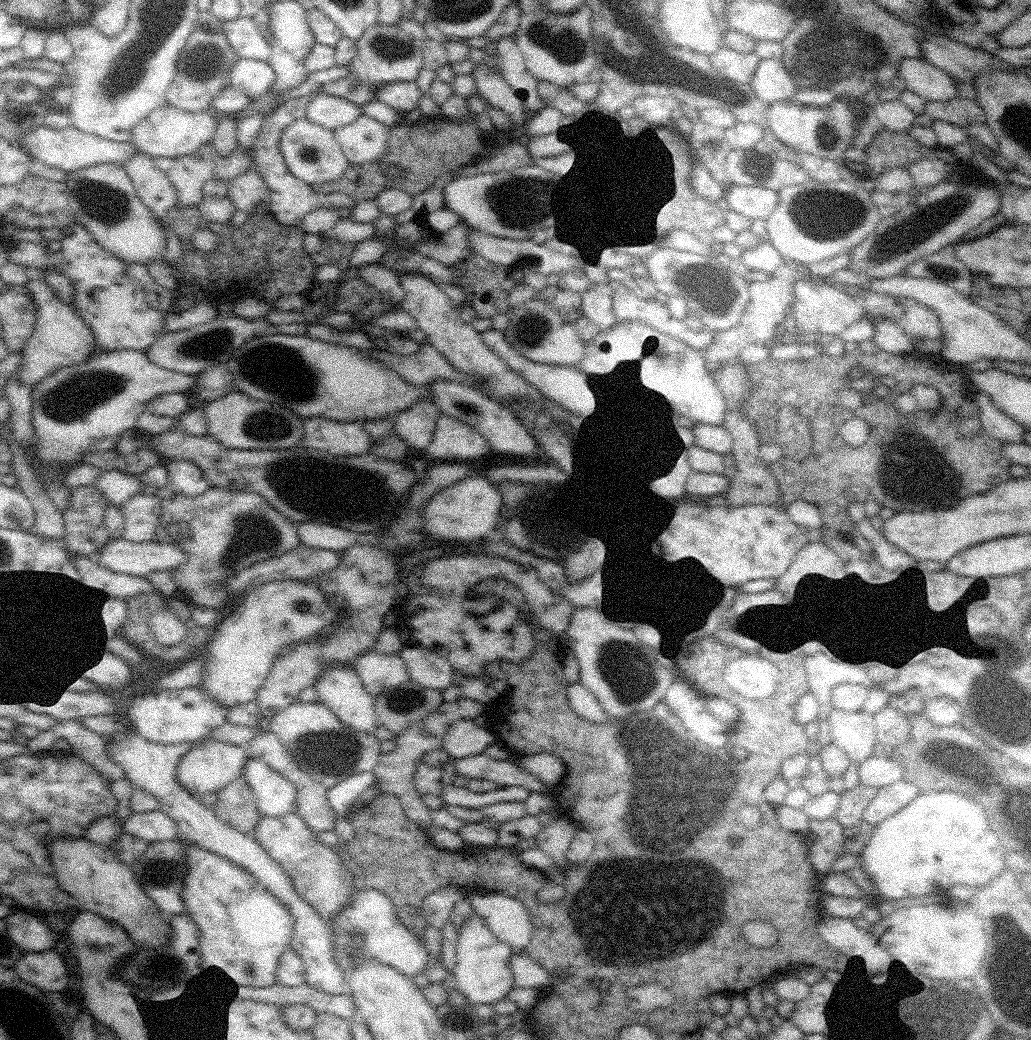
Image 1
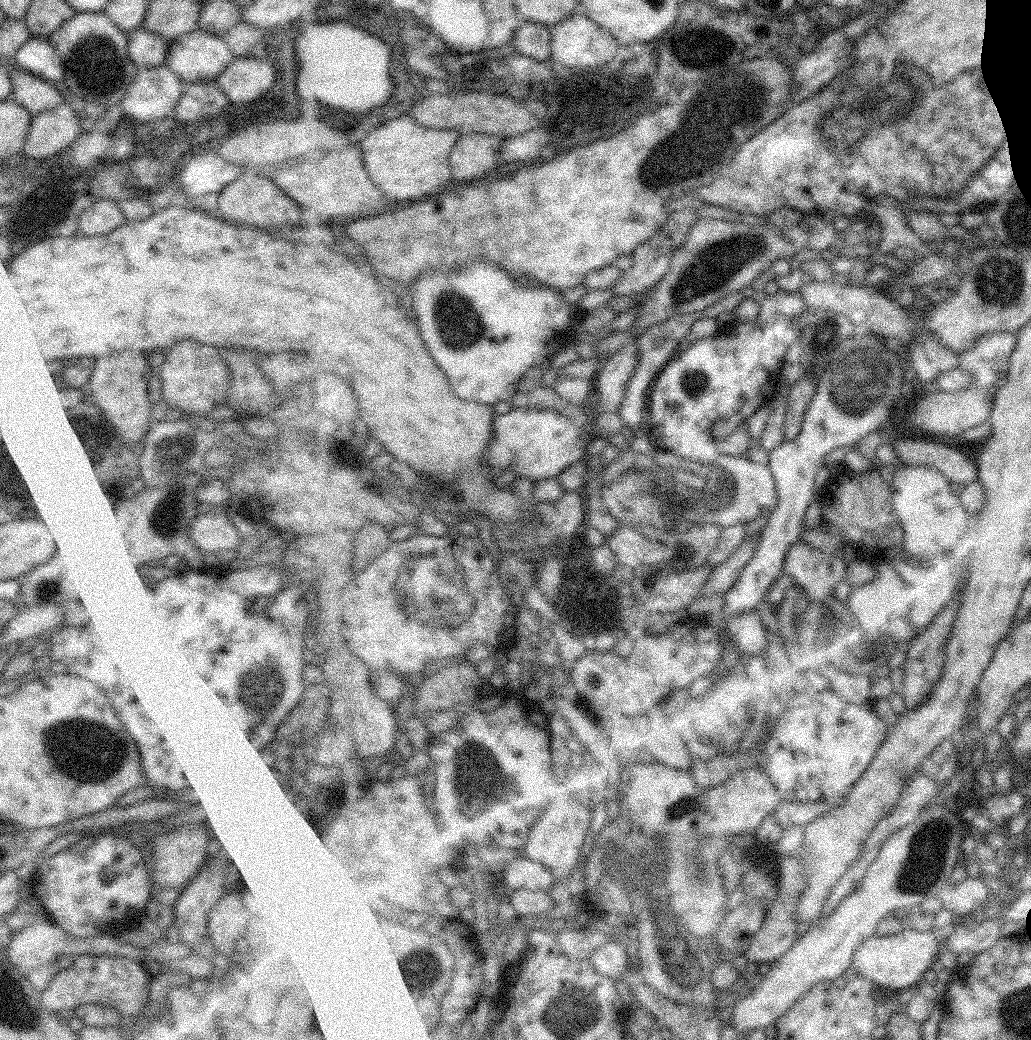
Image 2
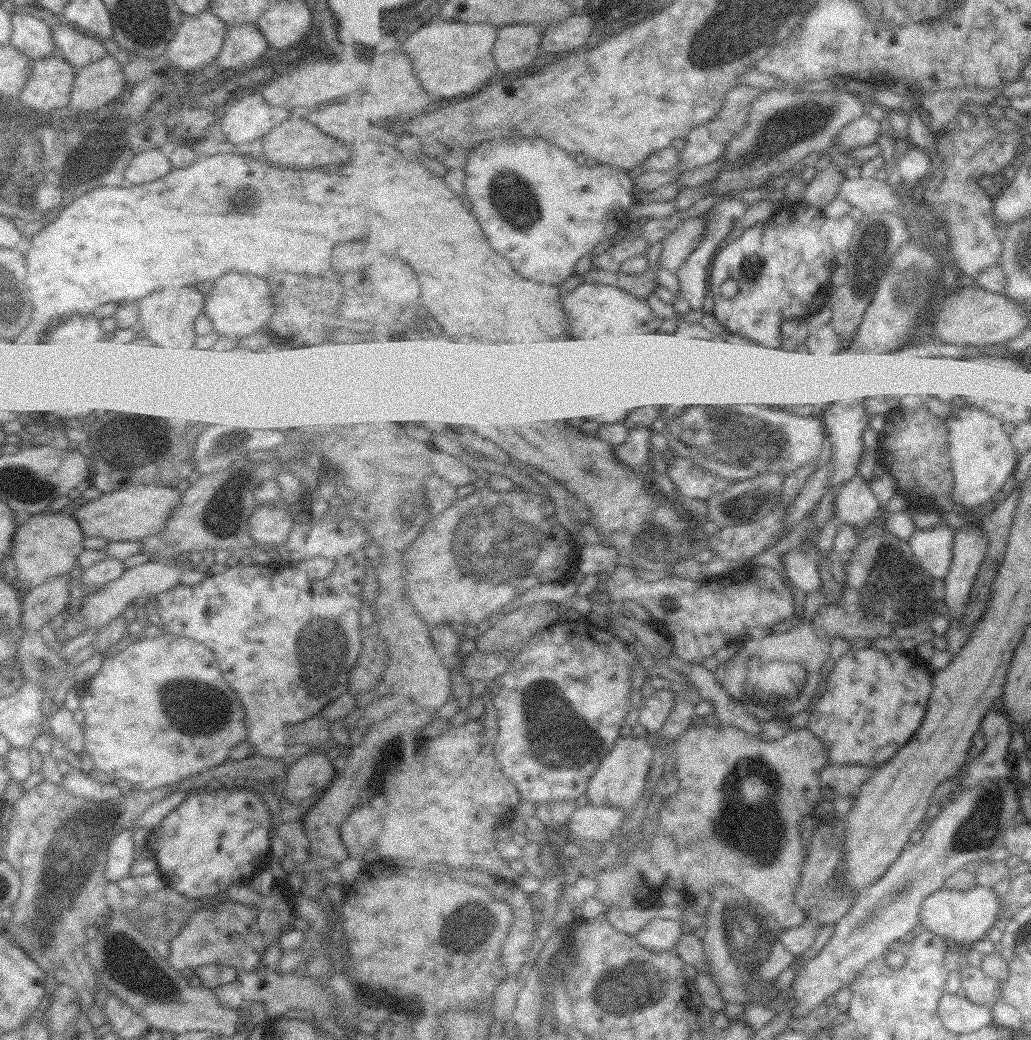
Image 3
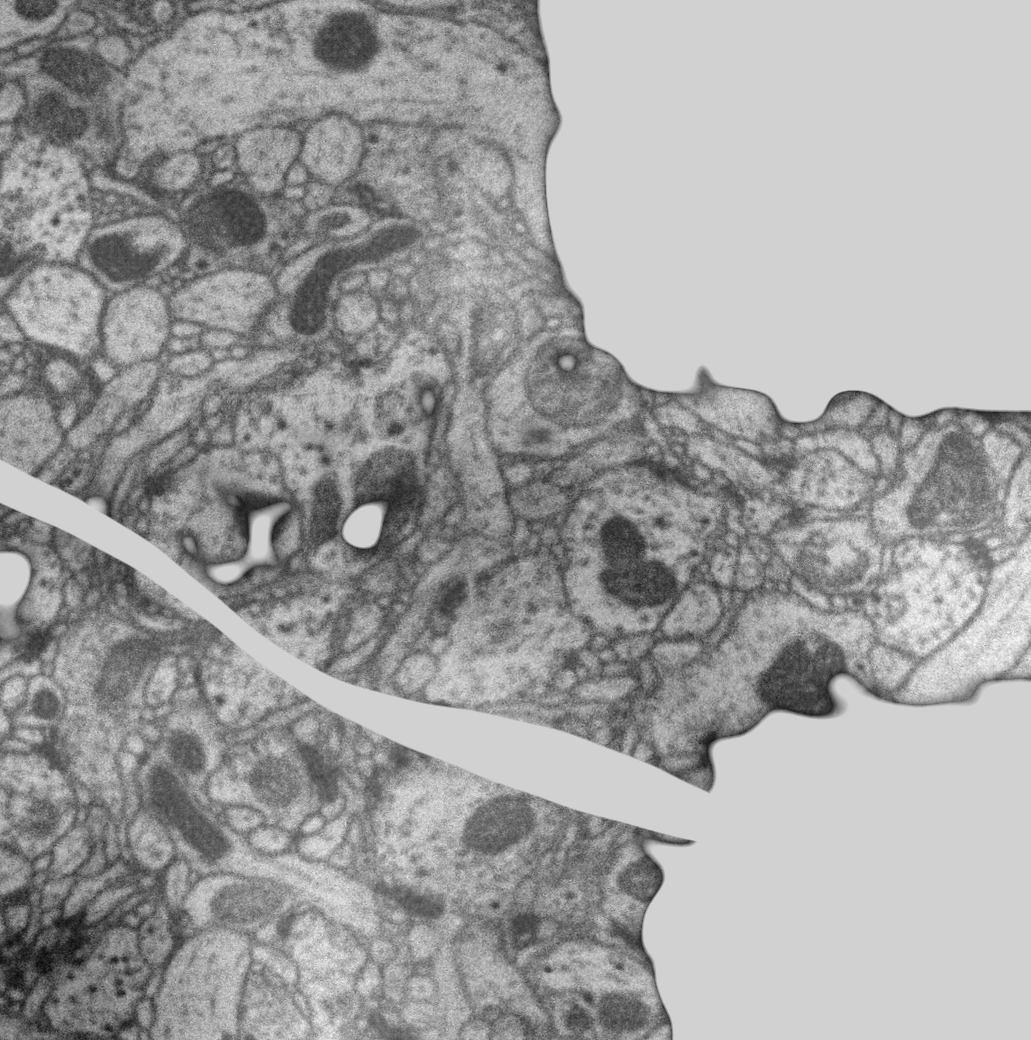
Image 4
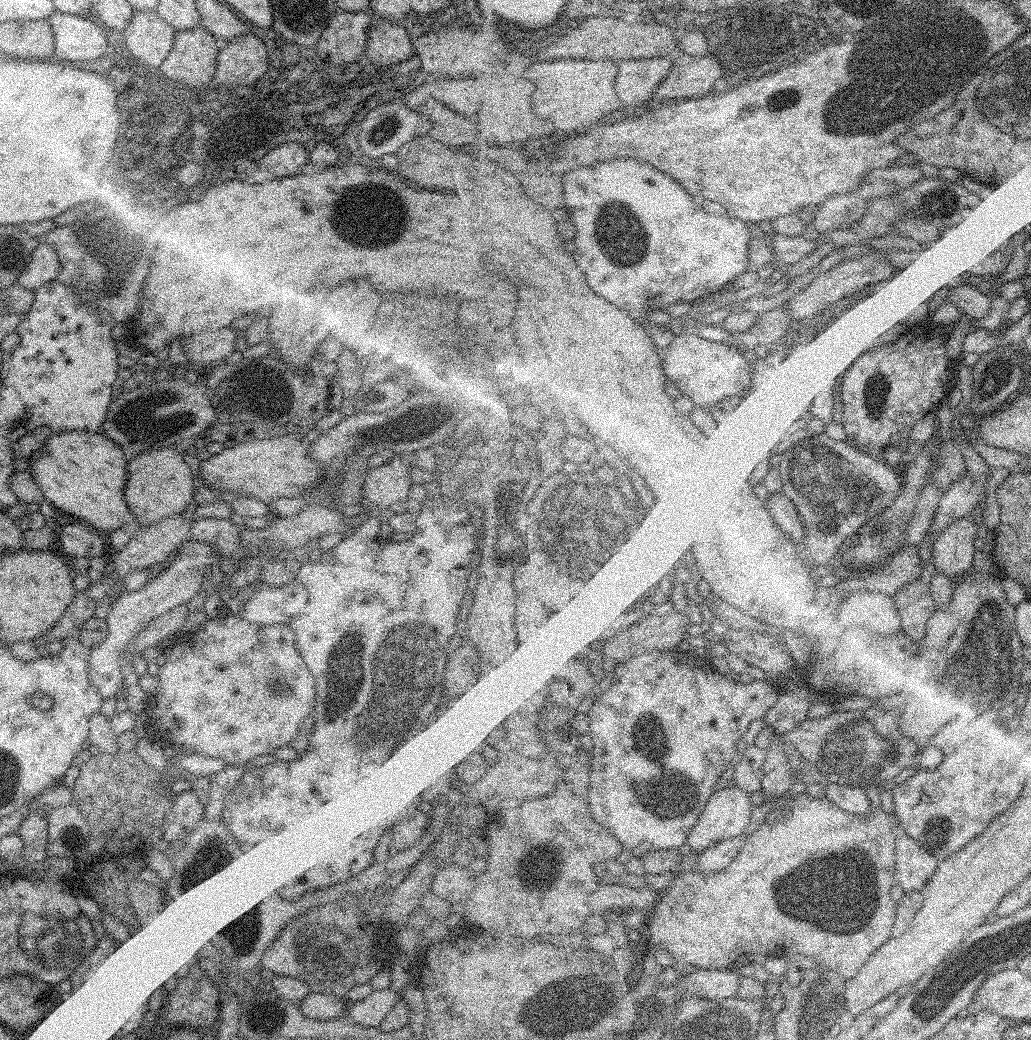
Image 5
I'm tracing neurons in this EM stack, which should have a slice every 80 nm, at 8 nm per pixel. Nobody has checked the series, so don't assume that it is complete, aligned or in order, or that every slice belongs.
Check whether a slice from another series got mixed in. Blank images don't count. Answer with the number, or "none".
1

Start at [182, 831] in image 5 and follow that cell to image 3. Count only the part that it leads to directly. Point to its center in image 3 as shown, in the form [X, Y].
[121, 854]

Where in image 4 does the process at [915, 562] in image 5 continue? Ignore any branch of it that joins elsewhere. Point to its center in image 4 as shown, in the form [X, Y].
[851, 415]

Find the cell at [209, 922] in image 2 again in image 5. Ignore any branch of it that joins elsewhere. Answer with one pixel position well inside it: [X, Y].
[451, 885]

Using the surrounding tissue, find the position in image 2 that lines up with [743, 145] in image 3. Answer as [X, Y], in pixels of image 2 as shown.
[693, 268]

